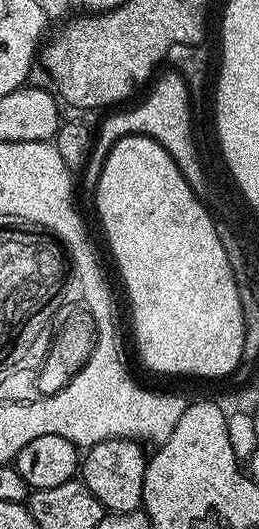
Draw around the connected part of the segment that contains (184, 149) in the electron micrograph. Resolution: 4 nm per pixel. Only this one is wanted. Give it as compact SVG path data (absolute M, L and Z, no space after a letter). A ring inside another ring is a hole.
M170 70L168 72L170 73L167 76L160 77L161 75L159 75L153 81L154 89L135 108L126 108L123 112L111 111L106 114L111 114L111 116L103 115L101 117L100 123L93 133L94 147L91 148L90 156L86 159L86 165L90 168L90 184L96 188L98 183L94 181L94 176L100 178L102 167L112 146L118 140L123 140L125 136L151 136L157 144L164 146L164 150L168 150L168 154L174 159L178 169L186 175L187 182L191 184L202 180L202 176L198 176L198 167L203 164L203 161L198 156L199 145L196 143L196 132L194 136L194 128L190 125L192 91L184 77L177 71ZM194 140L196 145L194 145Z

